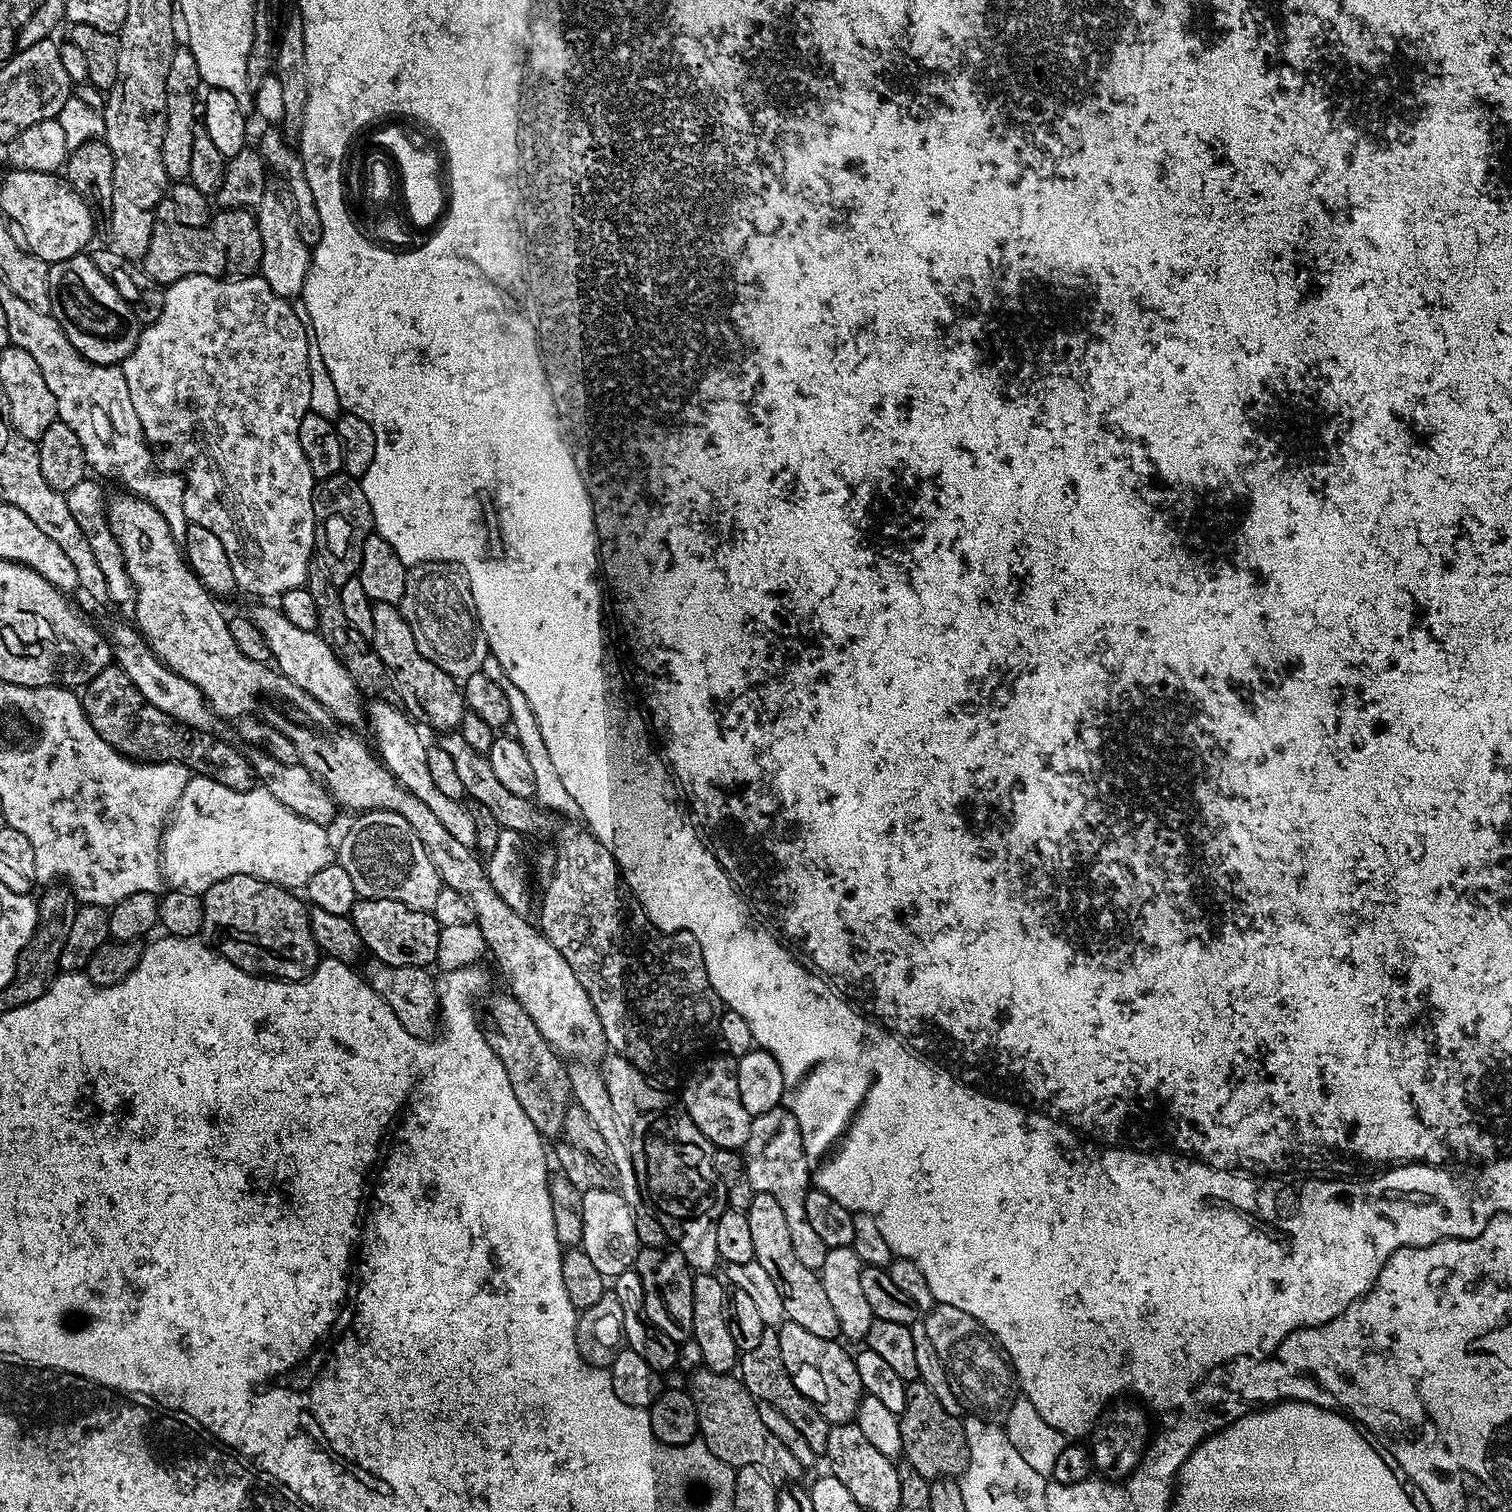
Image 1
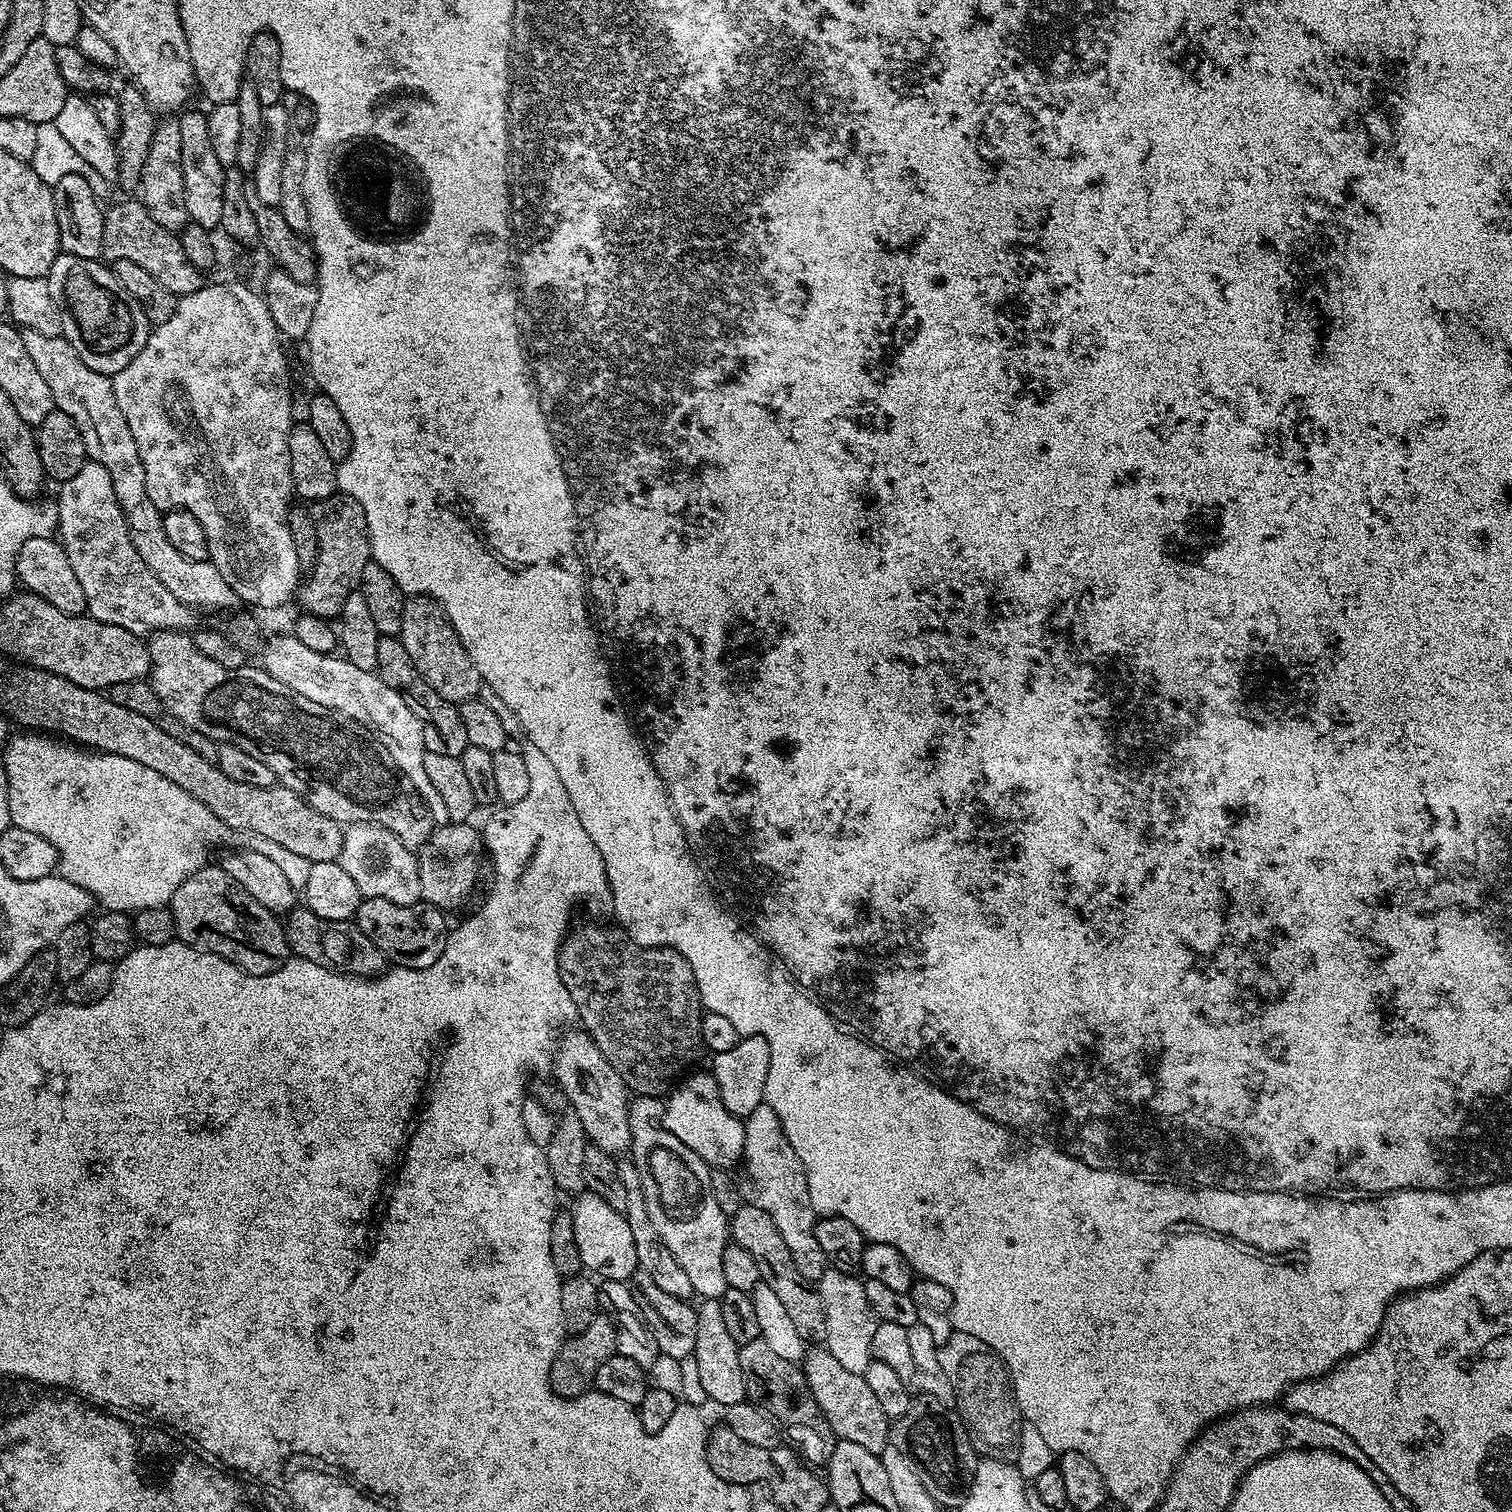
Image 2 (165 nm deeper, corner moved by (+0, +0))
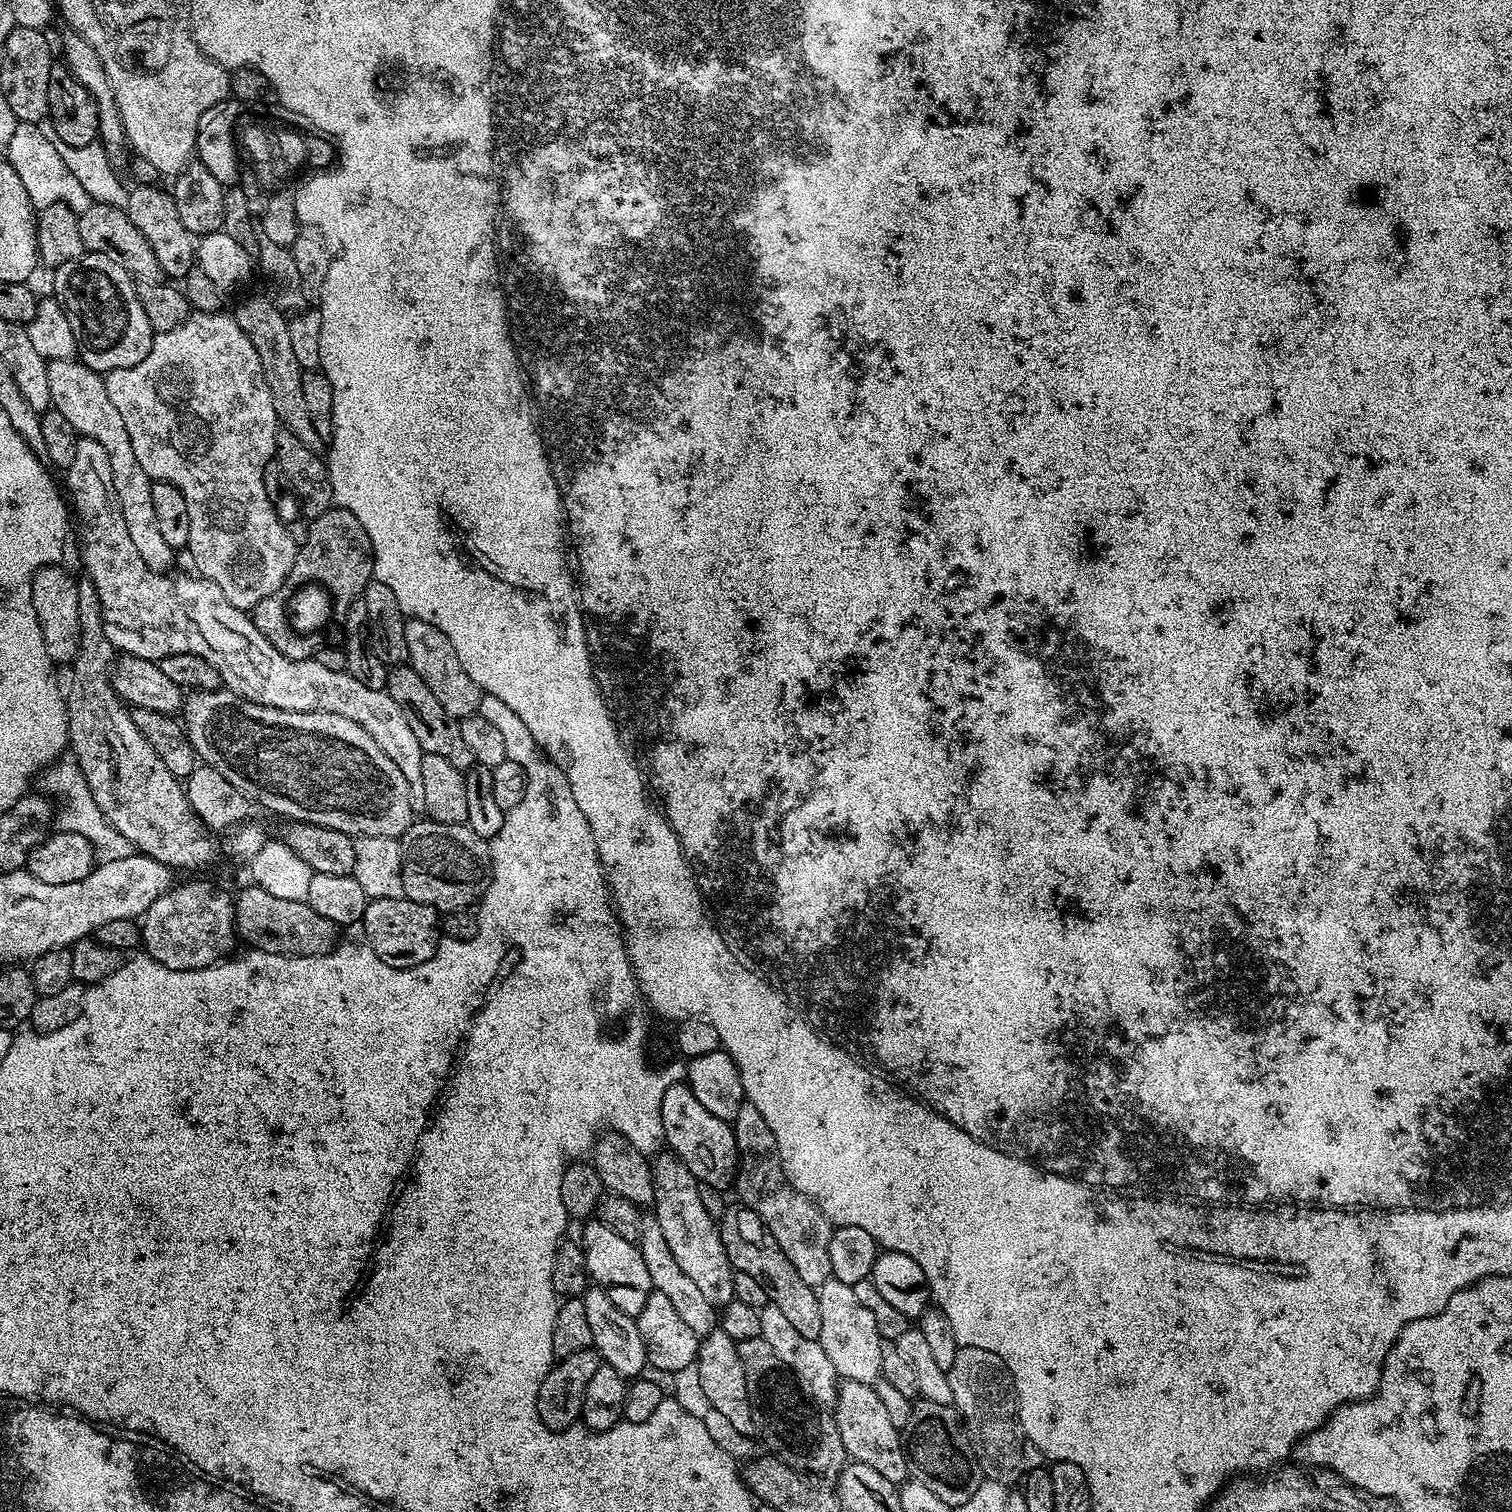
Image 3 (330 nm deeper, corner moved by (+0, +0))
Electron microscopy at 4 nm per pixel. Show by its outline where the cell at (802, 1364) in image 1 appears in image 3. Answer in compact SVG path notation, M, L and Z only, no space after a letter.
M840 1380L836 1385L834 1419L838 1426L838 1434L842 1434L842 1446L855 1463L865 1464L878 1470L882 1478L897 1486L909 1479L910 1465L902 1447L901 1429L891 1424L890 1417L886 1415L886 1410L882 1407L873 1385Z

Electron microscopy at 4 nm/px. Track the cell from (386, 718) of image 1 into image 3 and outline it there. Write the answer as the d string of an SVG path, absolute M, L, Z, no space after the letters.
M77 439L76 449L74 450L74 462L70 462L70 466L66 470L68 476L68 490L66 486L66 496L70 501L71 511L80 519L80 556L84 559L84 568L87 579L94 582L94 590L98 590L98 602L100 603L100 613L104 619L104 629L106 630L106 638L110 638L110 642L121 653L129 656L137 656L138 658L146 658L147 660L160 661L170 654L198 654L202 658L206 658L206 662L210 662L220 672L220 679L231 691L237 696L252 700L255 704L265 704L271 708L281 708L282 710L294 710L295 712L329 712L330 714L342 714L342 718L350 718L350 722L358 722L358 726L362 726L362 730L366 730L366 734L370 734L370 738L374 738L374 742L378 742L378 746L382 746L382 750L386 754L386 758L390 758L390 762L394 762L394 766L398 766L398 770L402 770L402 774L406 778L406 782L412 787L413 797L419 798L422 794L422 758L424 751L418 742L418 738L414 738L414 730L412 729L413 721L407 712L398 706L398 702L394 702L394 698L388 696L384 690L370 690L370 686L362 686L362 682L358 682L358 678L354 678L348 671L339 672L338 670L329 670L327 666L322 666L322 662L318 662L314 658L307 660L292 660L287 654L280 651L276 645L272 644L258 630L255 620L245 609L235 608L228 599L226 594L222 594L222 590L218 590L218 586L214 586L214 582L203 578L195 578L191 580L188 576L180 576L177 580L171 580L171 575L157 574L151 572L146 566L146 562L142 562L138 550L134 550L134 542L130 542L130 534L126 530L126 522L122 519L122 510L118 506L118 498L114 494L114 482L110 478L110 458L106 454L106 450L102 450L102 446L98 446L98 442L93 440Z

